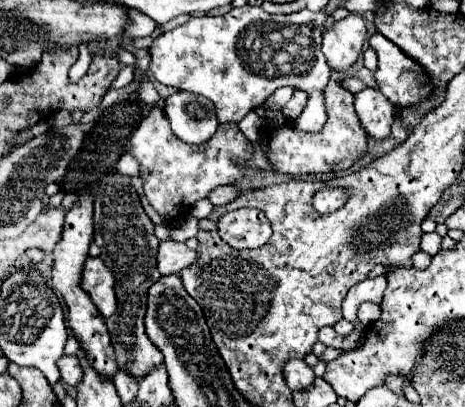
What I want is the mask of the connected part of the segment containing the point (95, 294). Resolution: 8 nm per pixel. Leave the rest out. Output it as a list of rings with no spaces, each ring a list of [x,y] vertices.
[[[89,257],[85,261],[83,271],[83,289],[89,293],[101,315],[107,319],[117,309],[117,297],[115,297],[115,275],[105,267],[105,263],[99,257]]]

